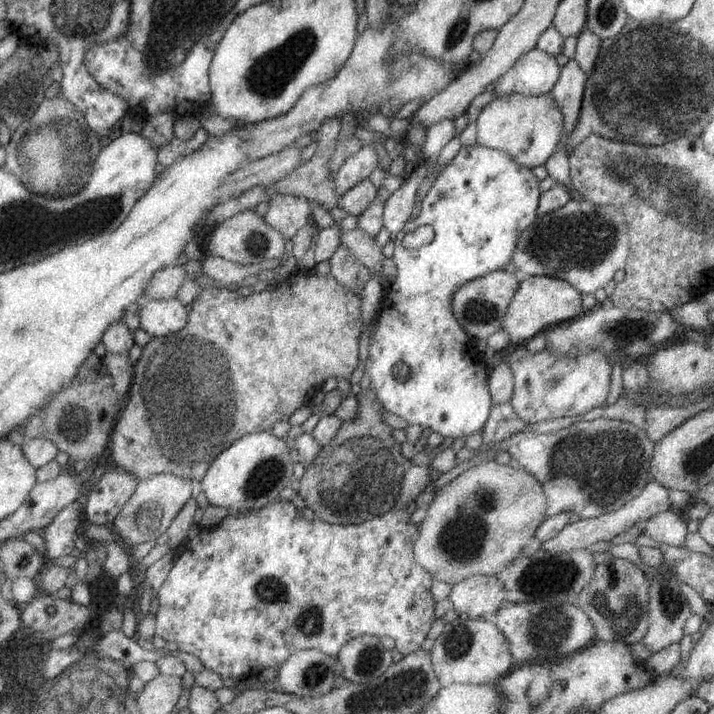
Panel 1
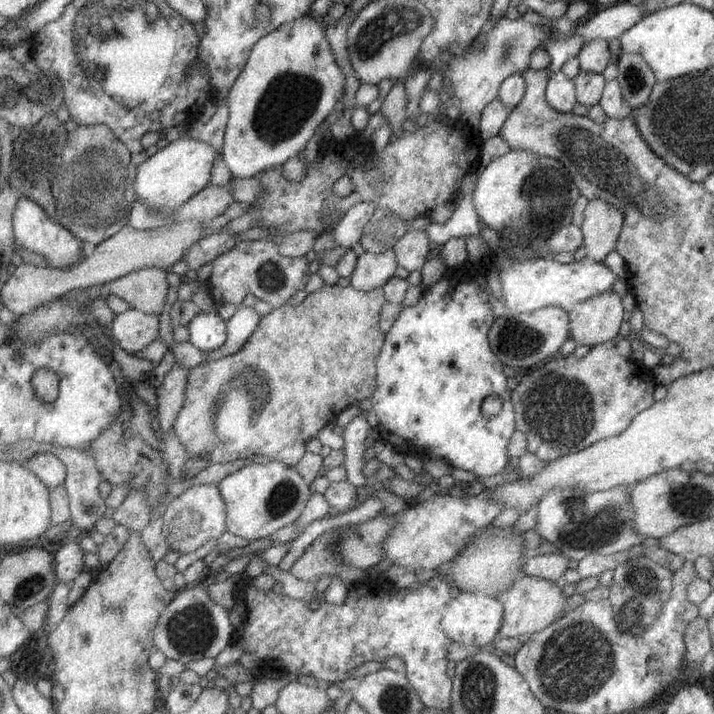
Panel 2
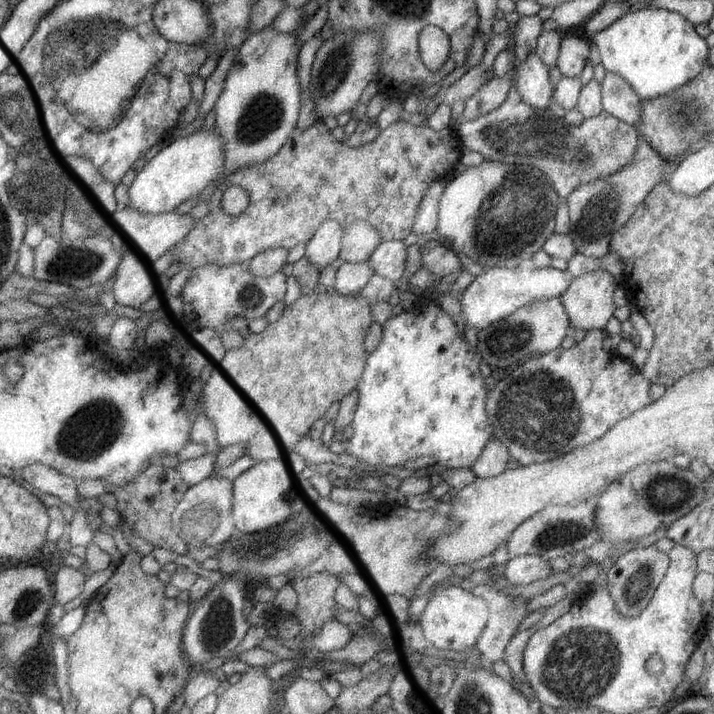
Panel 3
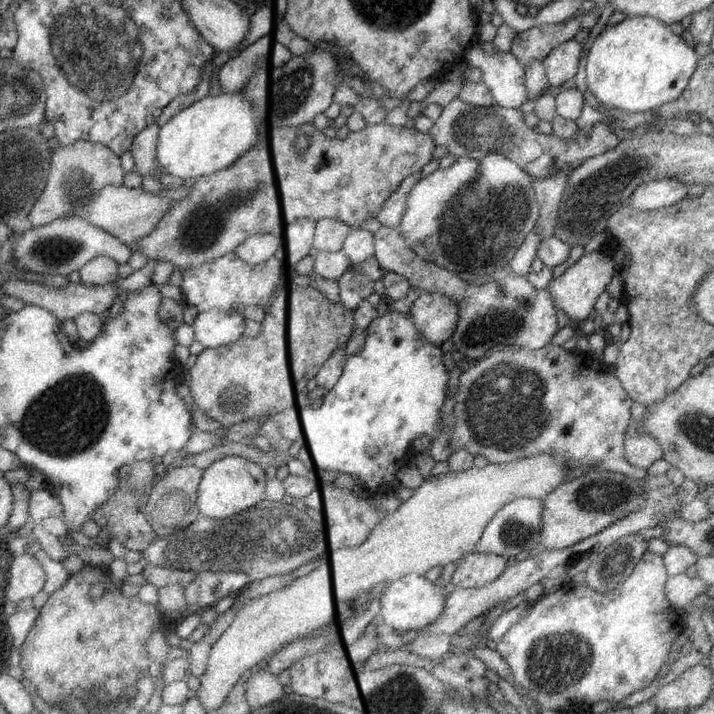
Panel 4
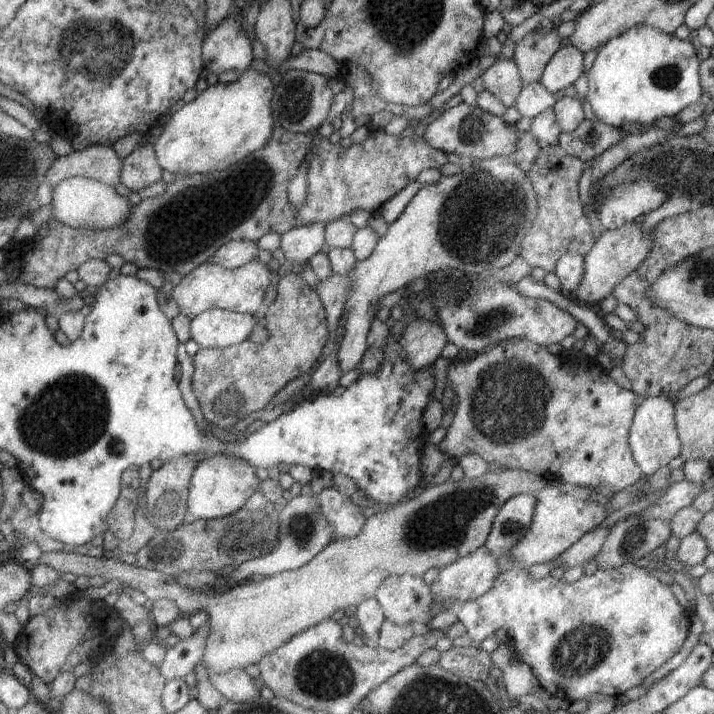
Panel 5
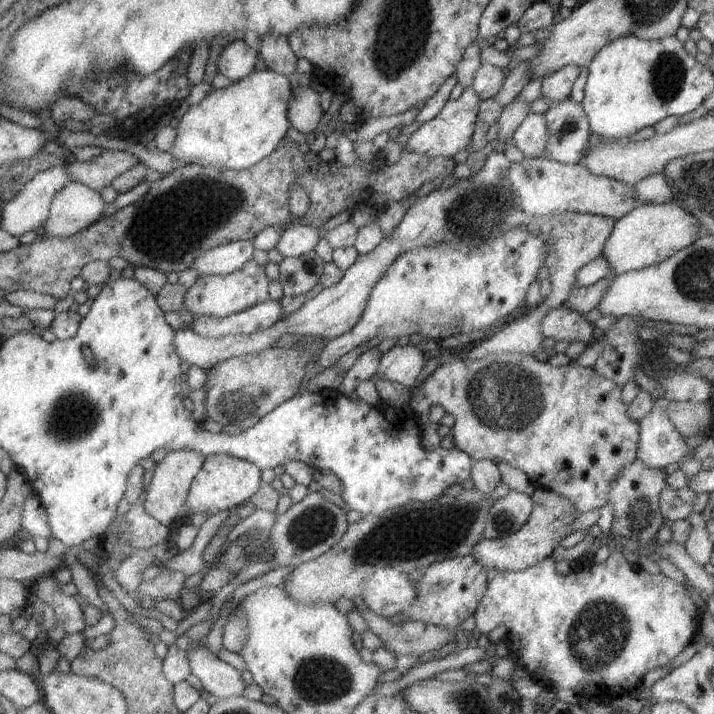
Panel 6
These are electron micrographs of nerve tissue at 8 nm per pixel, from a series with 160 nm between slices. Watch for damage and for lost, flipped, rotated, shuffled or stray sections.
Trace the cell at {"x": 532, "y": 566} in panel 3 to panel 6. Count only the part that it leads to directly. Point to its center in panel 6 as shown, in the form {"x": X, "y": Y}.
{"x": 450, "y": 590}

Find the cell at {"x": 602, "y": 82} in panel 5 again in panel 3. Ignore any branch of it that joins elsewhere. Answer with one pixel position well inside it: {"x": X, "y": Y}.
{"x": 655, "y": 50}

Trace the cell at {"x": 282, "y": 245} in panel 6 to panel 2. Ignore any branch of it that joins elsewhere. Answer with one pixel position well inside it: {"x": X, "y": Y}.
{"x": 350, "y": 232}

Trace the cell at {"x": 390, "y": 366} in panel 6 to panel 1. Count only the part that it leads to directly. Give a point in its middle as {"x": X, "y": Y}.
{"x": 584, "y": 244}

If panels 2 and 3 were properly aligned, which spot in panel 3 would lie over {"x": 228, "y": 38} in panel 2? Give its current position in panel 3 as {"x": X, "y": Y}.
{"x": 207, "y": 51}

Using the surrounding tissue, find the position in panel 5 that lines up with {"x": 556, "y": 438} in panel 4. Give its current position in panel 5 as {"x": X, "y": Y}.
{"x": 563, "y": 437}

